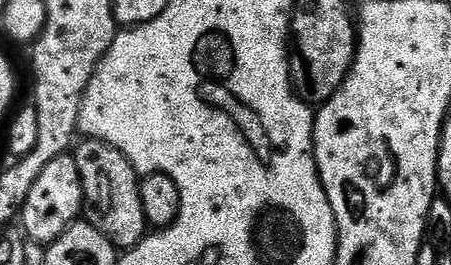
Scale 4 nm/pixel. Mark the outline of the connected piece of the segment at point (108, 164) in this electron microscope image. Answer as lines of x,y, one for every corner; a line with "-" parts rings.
84,138
82,142
74,148
73,156
83,186
82,210
85,212
86,222
92,223
115,248
136,247
148,234
149,224
145,209
141,209
141,179
135,166
105,141

